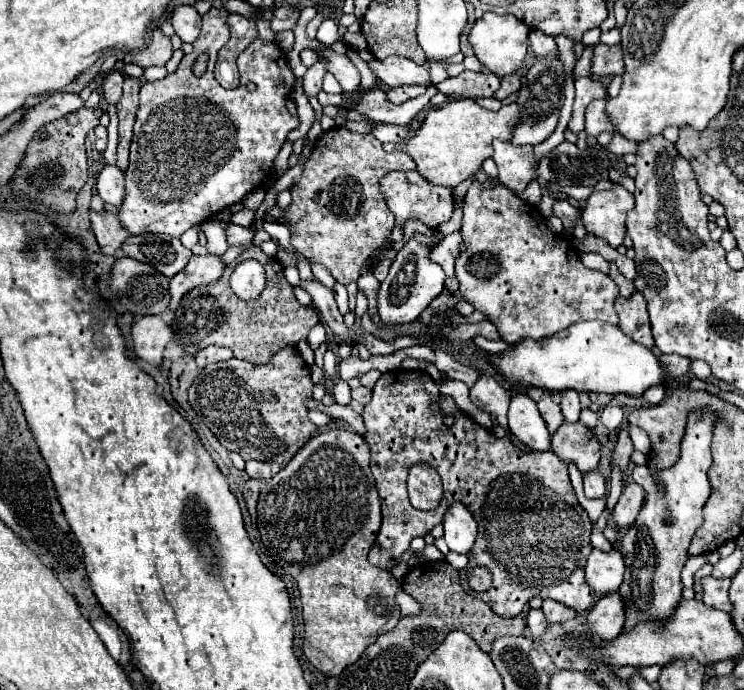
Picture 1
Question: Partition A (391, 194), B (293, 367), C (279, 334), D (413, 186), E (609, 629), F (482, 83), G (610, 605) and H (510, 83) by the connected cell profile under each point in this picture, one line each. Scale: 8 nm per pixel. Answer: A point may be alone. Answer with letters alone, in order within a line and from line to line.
A D
B
C
E G
F
H

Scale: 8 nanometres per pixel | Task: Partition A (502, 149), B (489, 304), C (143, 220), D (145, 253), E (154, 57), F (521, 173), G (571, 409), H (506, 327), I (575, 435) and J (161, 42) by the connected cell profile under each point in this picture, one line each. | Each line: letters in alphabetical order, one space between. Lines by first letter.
A F
B H
C
D
E J
G
I

